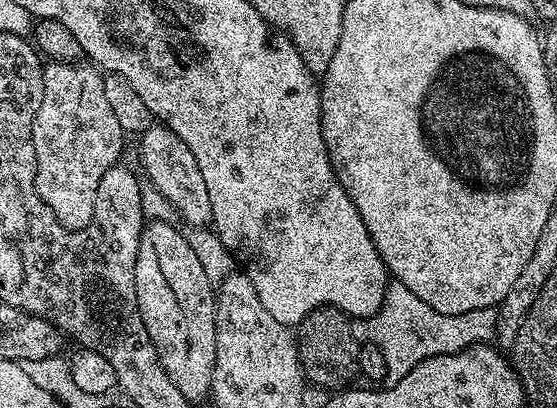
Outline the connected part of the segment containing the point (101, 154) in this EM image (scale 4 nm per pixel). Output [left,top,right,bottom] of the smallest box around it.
[32,62,126,230]

